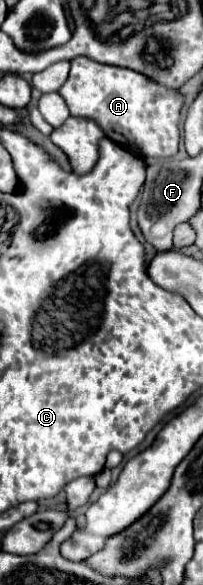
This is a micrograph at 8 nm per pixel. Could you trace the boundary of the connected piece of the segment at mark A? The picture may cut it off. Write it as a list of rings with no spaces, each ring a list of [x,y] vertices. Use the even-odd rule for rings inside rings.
[[[79,56],[71,60],[69,78],[59,88],[59,94],[67,102],[71,116],[95,120],[107,138],[111,138],[115,144],[123,148],[135,148],[135,152],[141,158],[171,158],[179,152],[179,138],[181,138],[179,118],[181,118],[183,100],[185,100],[185,96],[179,90],[167,90],[167,86],[159,86],[159,82],[151,82],[147,76],[135,70],[109,66],[109,64],[101,64],[85,56]]]

